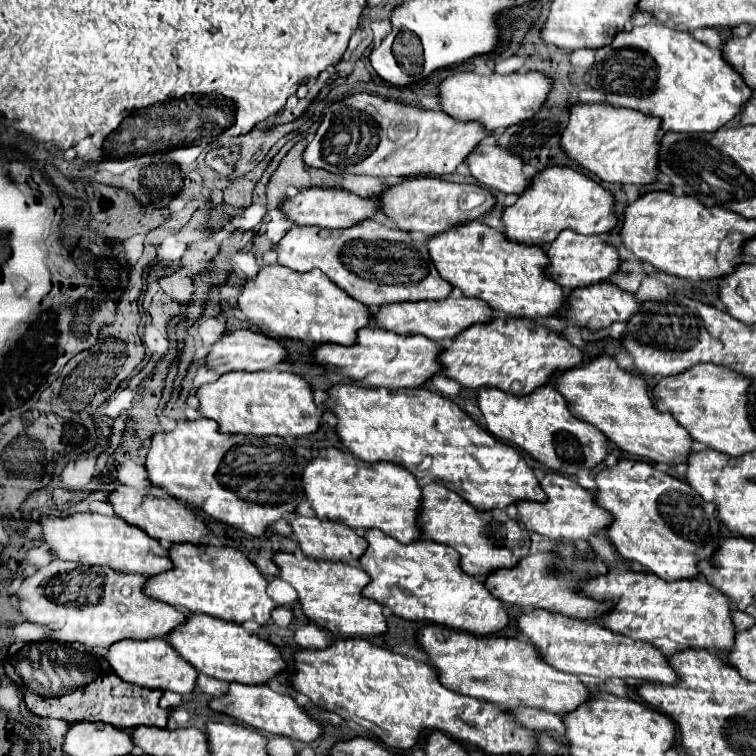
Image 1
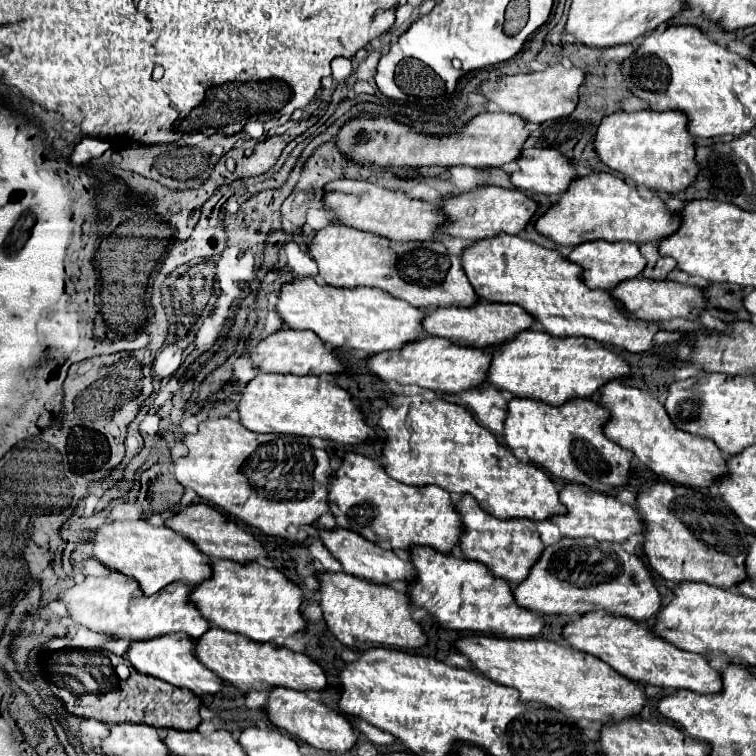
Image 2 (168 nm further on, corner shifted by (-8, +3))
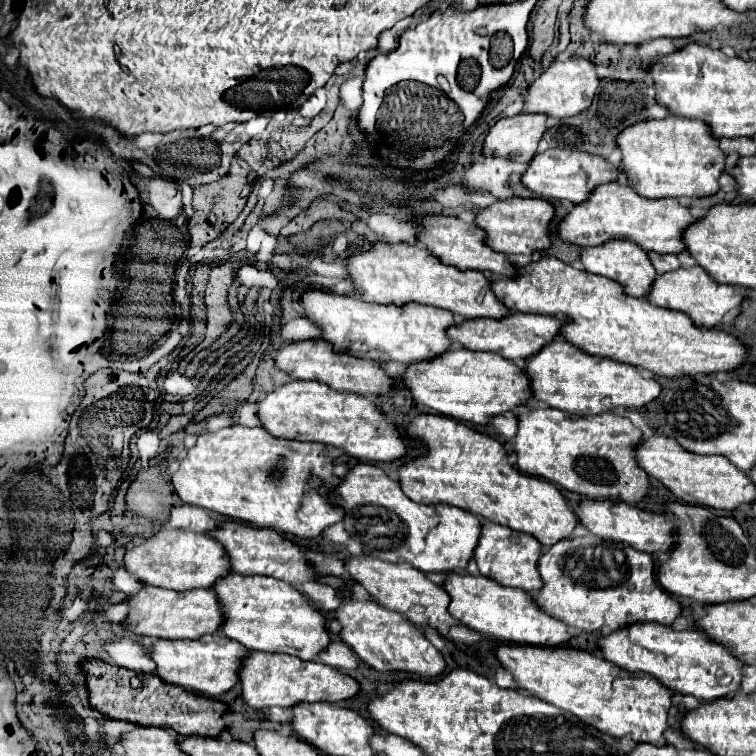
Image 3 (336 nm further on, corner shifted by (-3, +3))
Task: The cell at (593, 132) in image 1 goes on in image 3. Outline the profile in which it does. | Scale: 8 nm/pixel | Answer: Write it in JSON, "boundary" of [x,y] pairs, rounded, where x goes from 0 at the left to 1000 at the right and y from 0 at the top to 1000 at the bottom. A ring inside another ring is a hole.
{"boundary":[[[882,153],[880,159],[856,159],[827,169],[819,183],[816,193],[824,201],[824,222],[829,225],[829,235],[835,246],[848,259],[856,262],[933,262],[943,259],[951,251],[951,235],[959,230],[959,209],[962,204],[951,196],[951,183],[940,177],[940,169],[930,159],[919,156],[901,156],[901,153]]]}

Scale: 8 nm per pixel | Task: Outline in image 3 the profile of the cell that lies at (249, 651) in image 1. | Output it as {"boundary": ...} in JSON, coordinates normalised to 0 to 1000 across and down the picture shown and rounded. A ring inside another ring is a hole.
{"boundary":[[[332,862],[321,873],[319,884],[321,902],[321,926],[340,939],[348,937],[388,937],[390,931],[414,931],[414,929],[451,929],[464,926],[475,918],[475,905],[470,897],[448,889],[438,881],[422,876],[401,876],[390,868],[380,865],[353,865],[353,862]]]}

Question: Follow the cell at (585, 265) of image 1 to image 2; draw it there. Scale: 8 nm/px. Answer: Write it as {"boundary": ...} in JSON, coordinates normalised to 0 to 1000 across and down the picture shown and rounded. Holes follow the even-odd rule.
{"boundary":[[[802,317],[772,320],[767,325],[759,325],[751,341],[770,354],[770,370],[778,376],[778,381],[794,384],[807,384],[823,370],[841,368],[854,352],[854,344],[844,333],[844,323],[836,320],[802,320]]]}

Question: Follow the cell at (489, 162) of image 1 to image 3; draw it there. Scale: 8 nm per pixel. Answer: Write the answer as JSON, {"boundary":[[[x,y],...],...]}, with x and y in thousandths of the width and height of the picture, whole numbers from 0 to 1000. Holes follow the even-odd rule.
{"boundary":[[[724,198],[721,204],[713,204],[702,212],[700,225],[692,230],[692,243],[716,262],[737,262],[737,265],[753,265],[755,270],[769,270],[779,262],[779,257],[792,246],[803,241],[816,241],[821,220],[813,220],[803,214],[795,206],[782,206],[776,201],[766,198]]]}

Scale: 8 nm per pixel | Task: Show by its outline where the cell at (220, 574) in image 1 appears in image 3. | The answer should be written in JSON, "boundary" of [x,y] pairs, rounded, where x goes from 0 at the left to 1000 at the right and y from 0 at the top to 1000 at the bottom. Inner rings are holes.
{"boundary":[[[306,759],[284,772],[298,823],[292,836],[306,841],[329,860],[343,862],[372,862],[393,868],[396,873],[419,873],[422,862],[435,854],[433,820],[396,780],[385,772],[353,762],[319,762]]]}

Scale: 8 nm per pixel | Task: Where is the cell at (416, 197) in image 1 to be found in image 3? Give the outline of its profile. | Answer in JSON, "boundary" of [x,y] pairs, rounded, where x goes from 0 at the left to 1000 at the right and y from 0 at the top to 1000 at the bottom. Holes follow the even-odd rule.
{"boundary":[[[679,262],[657,265],[647,275],[631,278],[628,296],[644,307],[644,323],[665,336],[702,336],[729,328],[726,294],[734,286],[731,270],[716,262]]]}

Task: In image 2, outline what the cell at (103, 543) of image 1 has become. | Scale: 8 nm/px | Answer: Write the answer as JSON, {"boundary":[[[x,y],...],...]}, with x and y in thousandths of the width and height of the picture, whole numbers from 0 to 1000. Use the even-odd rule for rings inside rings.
{"boundary":[[[188,685],[138,690],[124,701],[116,717],[122,720],[122,738],[143,749],[146,754],[177,765],[193,788],[233,767],[257,775],[278,762],[278,738],[267,733],[254,717],[217,696],[204,698]]]}

